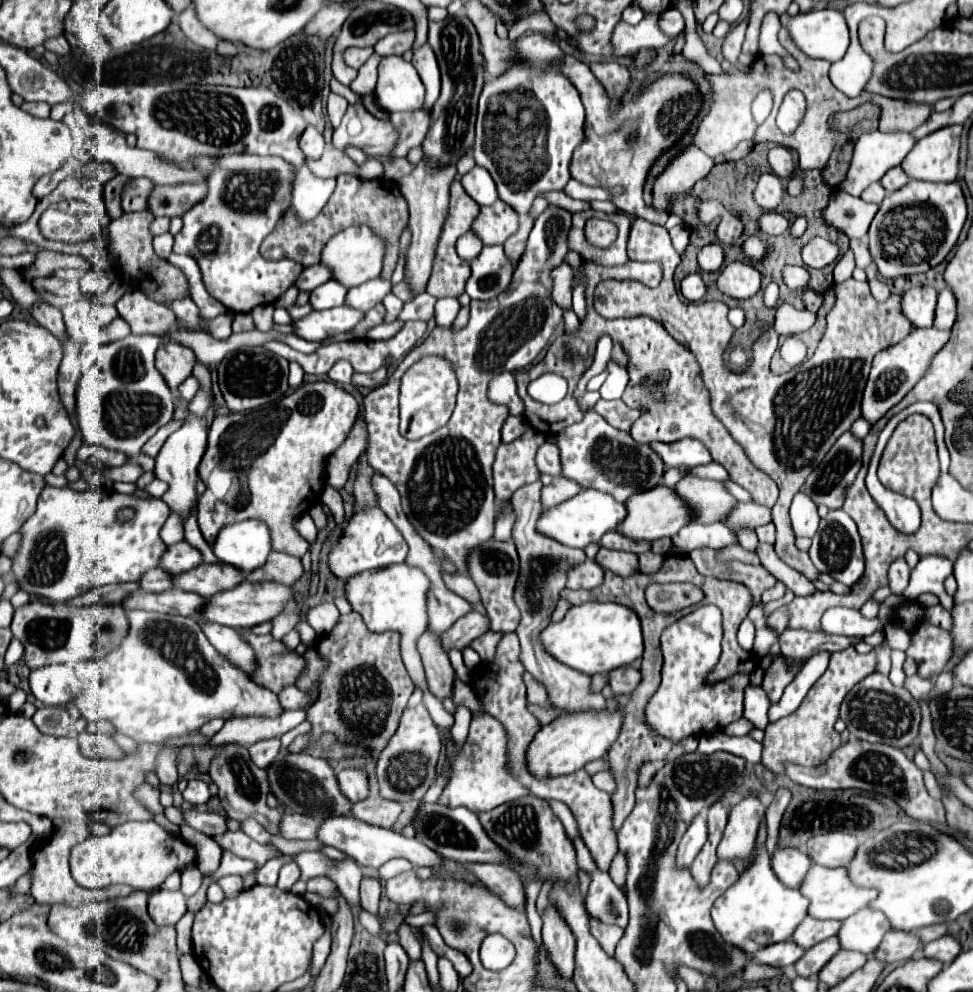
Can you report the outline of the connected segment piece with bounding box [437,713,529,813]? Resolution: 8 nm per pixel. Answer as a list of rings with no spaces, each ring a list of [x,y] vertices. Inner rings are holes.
[[[473,713],[469,735],[463,747],[457,749],[451,743],[449,735],[445,735],[445,747],[447,747],[447,761],[449,761],[451,773],[449,773],[447,785],[443,787],[443,793],[437,799],[439,805],[445,805],[449,809],[467,807],[473,813],[483,813],[529,793],[523,785],[519,785],[509,775],[505,767],[507,735],[503,733],[503,725],[499,725],[499,721],[495,721],[489,713]]]

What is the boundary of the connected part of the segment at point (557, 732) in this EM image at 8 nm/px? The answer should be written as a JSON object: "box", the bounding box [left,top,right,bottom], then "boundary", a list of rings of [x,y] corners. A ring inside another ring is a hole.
{"box":[527,711,623,779],"boundary":[[[587,711],[587,713],[561,713],[549,725],[537,731],[527,747],[527,771],[533,777],[549,779],[573,773],[585,763],[599,759],[607,753],[619,735],[623,715],[617,711]]]}

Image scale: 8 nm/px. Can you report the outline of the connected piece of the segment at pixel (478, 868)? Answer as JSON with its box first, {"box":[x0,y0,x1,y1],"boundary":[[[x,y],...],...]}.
{"box":[469,863,525,909],"boundary":[[[477,863],[469,869],[483,885],[487,885],[497,897],[501,897],[509,907],[523,909],[525,905],[525,893],[523,885],[517,873],[513,869],[503,865],[491,865],[491,863]]]}

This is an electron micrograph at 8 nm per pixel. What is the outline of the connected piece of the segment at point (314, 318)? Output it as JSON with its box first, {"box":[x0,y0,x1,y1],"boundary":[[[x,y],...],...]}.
{"box":[293,305,363,341],"boundary":[[[347,305],[327,309],[327,311],[311,311],[301,319],[293,319],[293,333],[305,341],[325,341],[339,333],[353,329],[359,323],[363,313],[355,309],[347,309]]]}

